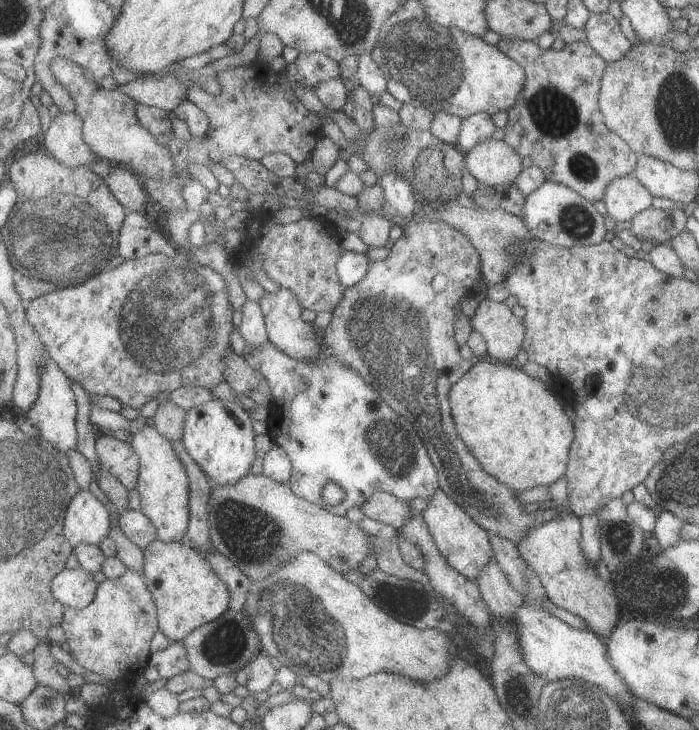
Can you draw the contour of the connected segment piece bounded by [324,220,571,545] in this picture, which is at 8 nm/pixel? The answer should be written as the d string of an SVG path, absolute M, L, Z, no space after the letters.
M420 220L414 224L407 223L402 228L403 235L394 242L390 254L382 261L370 261L366 276L359 284L348 287L344 301L336 308L333 321L326 328L324 343L344 364L352 366L376 392L380 390L378 394L384 396L383 401L392 410L414 424L436 468L439 488L478 526L518 545L528 530L550 522L558 514L569 514L571 510L568 506L554 506L543 511L526 512L525 504L516 498L514 491L484 472L456 431L449 400L450 388L472 368L474 360L465 360L460 355L460 347L454 338L454 306L461 304L462 298L473 294L475 282L483 280L481 257L462 230L442 220Z

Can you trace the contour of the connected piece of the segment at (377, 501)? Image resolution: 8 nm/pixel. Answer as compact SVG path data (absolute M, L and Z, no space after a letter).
M388 492L372 494L360 508L363 516L391 525L396 530L404 526L415 511L410 508L408 501L399 500Z

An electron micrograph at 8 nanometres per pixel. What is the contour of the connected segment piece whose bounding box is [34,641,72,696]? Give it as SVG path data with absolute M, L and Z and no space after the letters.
M42 641L36 648L34 668L36 677L43 686L54 688L66 696L72 693L68 678L64 678L58 670L58 662L52 655L50 642Z

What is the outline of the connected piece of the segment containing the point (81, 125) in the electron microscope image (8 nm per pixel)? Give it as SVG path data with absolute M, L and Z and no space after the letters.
M61 112L42 137L42 147L64 162L78 168L102 160L85 140L85 121L78 112Z

